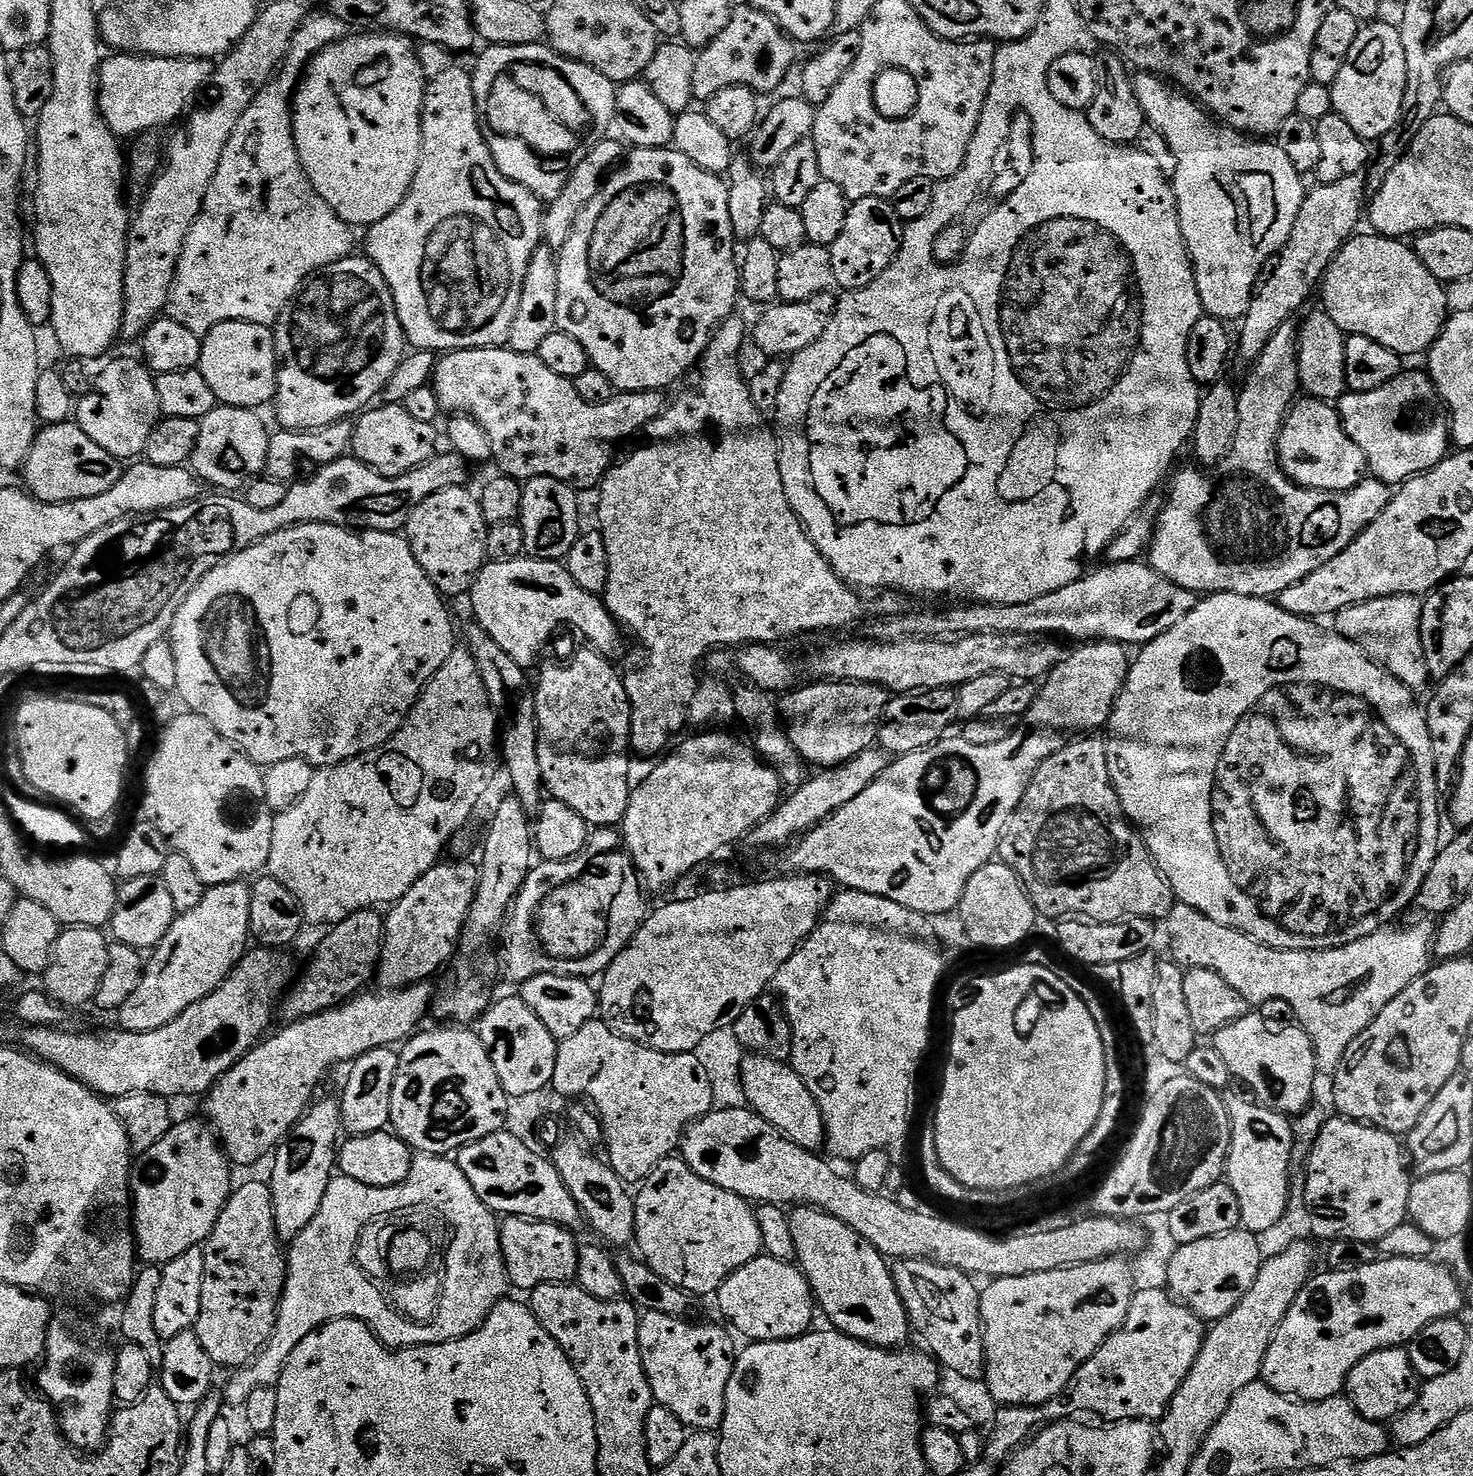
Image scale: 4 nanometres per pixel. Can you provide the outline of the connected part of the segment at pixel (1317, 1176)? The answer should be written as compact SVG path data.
M1325 1119L1322 1134L1318 1134L1318 1142L1314 1142L1314 1150L1308 1159L1304 1197L1310 1210L1312 1236L1323 1242L1357 1240L1376 1244L1386 1238L1390 1230L1408 1220L1408 1199L1413 1177L1406 1163L1406 1152L1401 1141L1390 1132L1383 1132L1381 1128L1373 1128L1371 1124L1362 1124L1358 1120L1335 1119Z

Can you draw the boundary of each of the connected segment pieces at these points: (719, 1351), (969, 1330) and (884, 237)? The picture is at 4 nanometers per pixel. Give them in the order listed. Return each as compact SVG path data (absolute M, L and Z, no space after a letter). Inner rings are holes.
M644 1312L638 1326L638 1350L642 1350L642 1366L650 1382L653 1401L659 1407L678 1414L680 1421L689 1430L716 1432L724 1417L726 1386L736 1365L738 1344L732 1341L733 1333L727 1327L724 1329L716 1324L691 1324L690 1321L691 1319L670 1314Z
M901 1260L895 1265L896 1289L906 1306L911 1331L924 1339L923 1347L934 1357L941 1369L953 1372L964 1380L984 1380L984 1323L980 1317L981 1289L967 1272L936 1264L932 1260Z
M862 198L855 201L849 207L846 214L846 222L842 226L842 234L831 244L830 251L832 254L832 278L835 287L844 292L853 292L859 288L870 286L882 270L886 270L894 262L894 258L900 249L900 239L904 236L905 221L901 220L900 215L894 210L891 199L883 200L882 198Z

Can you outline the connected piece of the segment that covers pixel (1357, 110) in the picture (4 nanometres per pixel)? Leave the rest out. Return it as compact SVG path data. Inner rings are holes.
M1372 22L1367 26L1361 27L1358 38L1354 38L1354 47L1350 49L1350 58L1346 58L1346 66L1342 66L1342 70L1338 73L1338 78L1330 85L1332 90L1332 110L1353 128L1354 134L1358 134L1363 140L1369 142L1379 142L1383 136L1390 130L1394 130L1394 126L1398 126L1400 116L1404 112L1402 106L1402 98L1406 90L1406 50L1402 50L1402 38L1400 37L1400 29L1395 23L1392 24L1376 24L1380 22Z

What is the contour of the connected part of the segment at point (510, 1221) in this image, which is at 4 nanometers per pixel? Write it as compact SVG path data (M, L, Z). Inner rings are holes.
M504 1216L500 1225L500 1241L509 1285L530 1294L543 1284L573 1283L578 1270L580 1244L572 1236L575 1235L569 1229L557 1224L528 1220L524 1216Z

